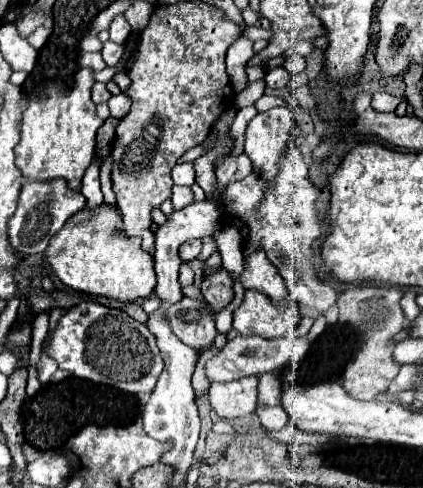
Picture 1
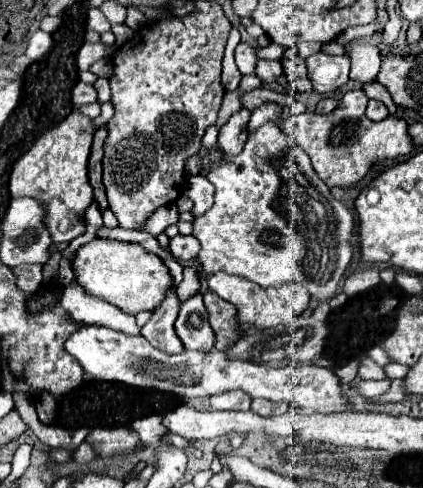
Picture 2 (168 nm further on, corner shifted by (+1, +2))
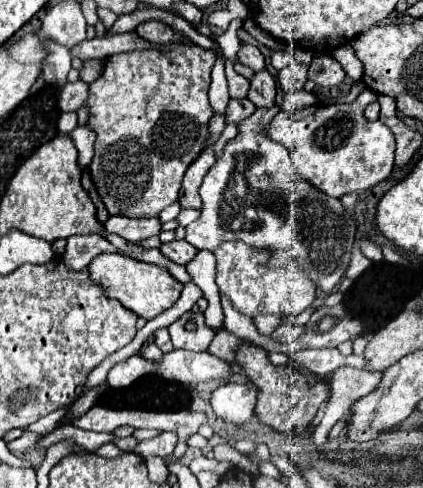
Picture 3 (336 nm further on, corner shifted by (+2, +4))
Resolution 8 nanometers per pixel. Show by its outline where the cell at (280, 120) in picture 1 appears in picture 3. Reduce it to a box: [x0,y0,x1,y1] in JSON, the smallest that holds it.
[249,69,275,107]

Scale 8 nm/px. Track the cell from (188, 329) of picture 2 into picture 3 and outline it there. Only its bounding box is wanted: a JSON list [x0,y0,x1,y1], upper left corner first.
[169,313,213,351]

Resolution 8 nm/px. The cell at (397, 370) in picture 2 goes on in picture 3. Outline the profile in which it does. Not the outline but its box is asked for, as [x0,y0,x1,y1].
[293,349,365,377]

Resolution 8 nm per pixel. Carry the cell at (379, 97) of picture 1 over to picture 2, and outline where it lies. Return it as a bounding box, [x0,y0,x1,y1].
[366,99,388,121]

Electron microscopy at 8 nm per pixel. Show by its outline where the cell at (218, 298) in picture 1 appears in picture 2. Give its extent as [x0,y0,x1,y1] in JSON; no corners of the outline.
[204,291,240,351]

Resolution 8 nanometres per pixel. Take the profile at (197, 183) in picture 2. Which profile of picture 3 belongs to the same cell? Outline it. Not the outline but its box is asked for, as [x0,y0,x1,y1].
[177,209,201,227]

